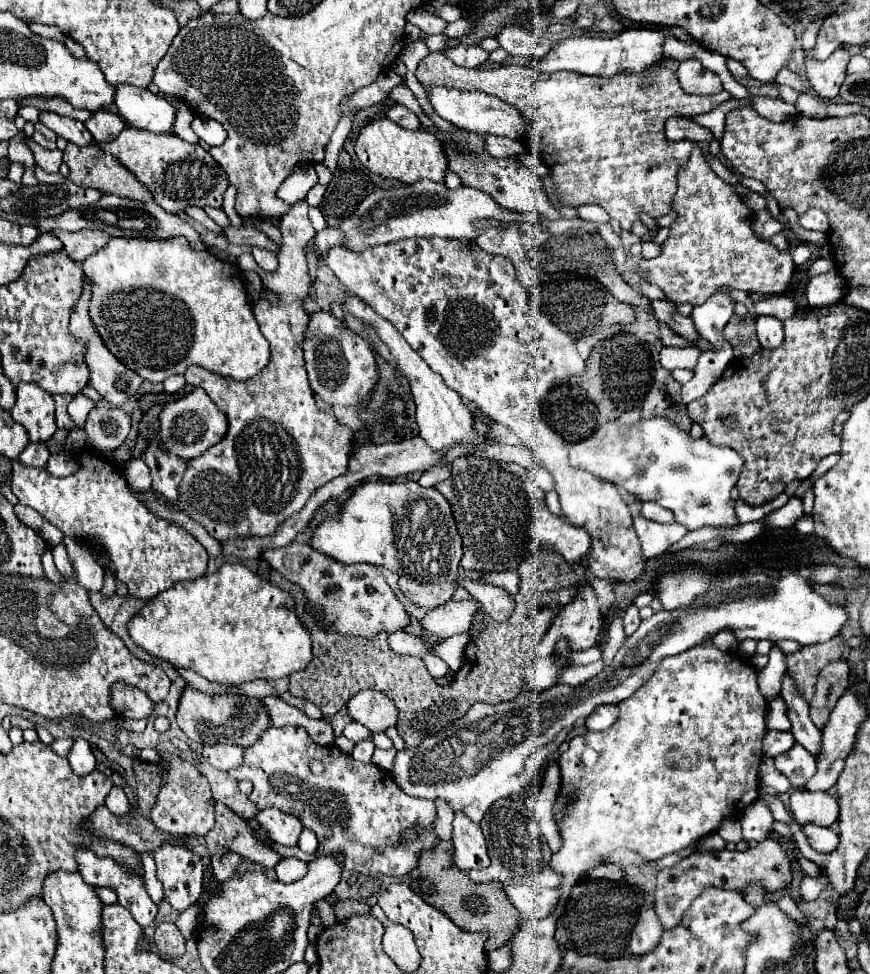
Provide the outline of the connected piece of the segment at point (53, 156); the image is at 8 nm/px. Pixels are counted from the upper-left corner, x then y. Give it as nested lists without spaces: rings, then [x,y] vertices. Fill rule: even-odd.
[[[25,137],[25,143],[29,145],[29,149],[33,151],[33,157],[35,157],[35,163],[43,169],[43,171],[47,171],[47,173],[59,173],[59,165],[61,165],[61,151],[59,149],[53,149],[53,151],[49,151],[49,149],[43,149],[41,145],[37,145],[33,139],[29,139],[29,137]]]

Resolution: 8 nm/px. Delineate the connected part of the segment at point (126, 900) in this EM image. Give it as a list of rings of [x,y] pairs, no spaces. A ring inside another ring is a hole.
[[[79,849],[77,863],[81,877],[95,887],[111,887],[119,895],[119,905],[131,911],[133,919],[145,929],[155,921],[157,905],[151,901],[139,877],[109,857],[97,857],[93,851]]]

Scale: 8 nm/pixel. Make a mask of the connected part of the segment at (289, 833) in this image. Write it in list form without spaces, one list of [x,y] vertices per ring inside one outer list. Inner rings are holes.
[[[263,809],[255,815],[255,819],[267,831],[271,841],[281,843],[285,847],[295,847],[303,831],[303,825],[297,817],[281,813],[279,809]]]

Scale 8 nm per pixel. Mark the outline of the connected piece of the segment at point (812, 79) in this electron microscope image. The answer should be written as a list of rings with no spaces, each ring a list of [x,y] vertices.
[[[837,49],[825,61],[817,61],[817,59],[805,61],[805,73],[807,73],[809,85],[819,97],[823,99],[837,97],[839,87],[845,79],[849,57],[851,55],[847,49]]]

